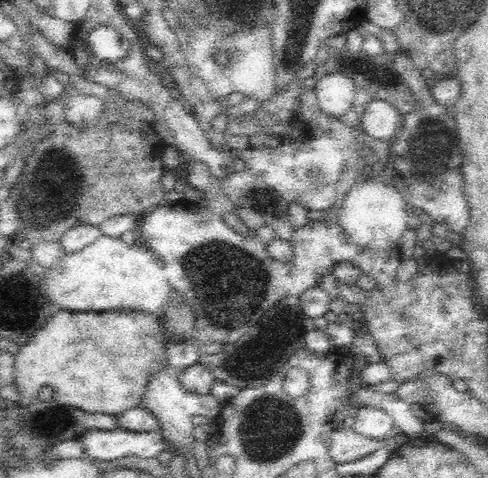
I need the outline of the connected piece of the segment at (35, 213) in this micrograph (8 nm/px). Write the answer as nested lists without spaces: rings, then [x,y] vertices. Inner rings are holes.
[[[110,87],[108,93],[100,114],[93,122],[82,126],[65,122],[55,124],[52,134],[41,140],[28,156],[28,164],[22,170],[22,176],[32,184],[30,190],[26,190],[30,194],[18,196],[17,211],[22,219],[18,240],[60,242],[62,234],[76,224],[100,226],[107,218],[123,214],[140,217],[162,204],[165,192],[160,180],[166,169],[162,163],[162,155],[168,144],[154,130],[149,111],[143,102],[126,98],[119,88]]]

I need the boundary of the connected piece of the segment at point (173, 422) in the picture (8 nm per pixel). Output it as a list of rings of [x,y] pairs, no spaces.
[[[165,367],[160,369],[156,376],[152,376],[152,382],[148,384],[148,390],[139,402],[139,407],[156,416],[156,420],[160,423],[162,437],[168,442],[169,447],[187,458],[192,453],[191,444],[195,440],[193,432],[196,426],[192,423],[192,418],[198,414],[210,419],[216,418],[222,410],[223,402],[220,402],[210,393],[199,395],[185,390],[180,385],[176,372]]]

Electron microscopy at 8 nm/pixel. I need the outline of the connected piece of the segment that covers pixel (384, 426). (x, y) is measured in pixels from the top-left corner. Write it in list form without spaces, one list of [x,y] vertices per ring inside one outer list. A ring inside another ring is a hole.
[[[374,407],[357,409],[349,423],[356,433],[381,441],[395,432],[392,417],[386,411]]]

